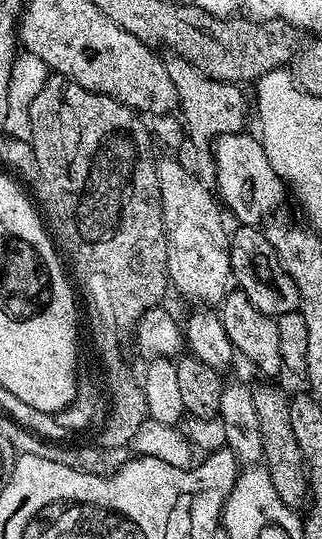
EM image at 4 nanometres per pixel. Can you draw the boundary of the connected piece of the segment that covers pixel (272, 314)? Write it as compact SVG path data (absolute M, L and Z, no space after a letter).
M239 225L238 228L230 234L229 252L231 255L231 275L234 284L249 295L249 302L253 307L266 317L277 319L286 313L294 313L299 309L299 288L285 269L277 251L275 250L274 240L270 236L266 237L262 233L262 228L254 225Z

